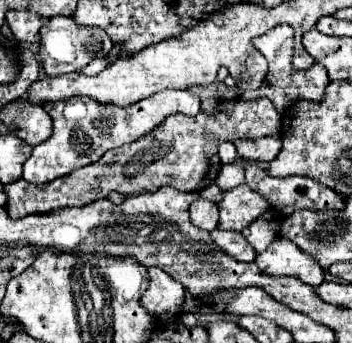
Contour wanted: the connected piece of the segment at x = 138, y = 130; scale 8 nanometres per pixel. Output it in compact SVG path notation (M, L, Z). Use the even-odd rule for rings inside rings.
M187 89L187 91L161 91L159 95L141 99L139 103L129 107L99 103L97 99L91 97L73 97L67 101L47 101L43 109L53 119L53 133L47 141L39 143L33 149L33 155L23 165L23 179L35 185L49 183L53 179L69 175L75 169L95 163L97 159L103 157L105 151L131 143L141 135L153 131L171 113L197 115L201 111L201 99Z

